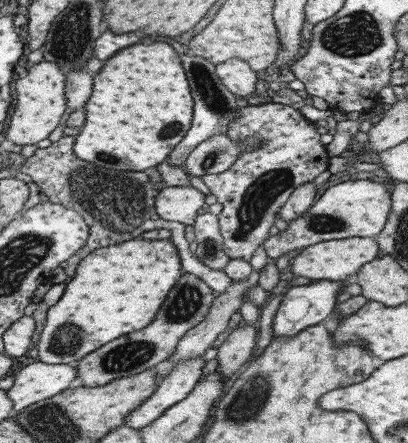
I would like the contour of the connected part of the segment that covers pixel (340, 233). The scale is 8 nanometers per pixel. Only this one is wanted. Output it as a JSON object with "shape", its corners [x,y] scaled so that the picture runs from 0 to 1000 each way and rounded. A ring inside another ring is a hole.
{"shape":[[[855,406],[836,411],[804,424],[779,456],[765,460],[765,467],[745,481],[740,490],[730,490],[725,499],[716,499],[701,521],[686,521],[681,530],[659,533],[647,549],[647,564],[657,571],[657,580],[676,587],[701,573],[713,578],[735,569],[745,560],[757,560],[799,542],[843,542],[841,537],[863,535],[919,535],[944,510],[956,485],[956,433],[946,429],[941,413],[912,411],[912,406]]]}

